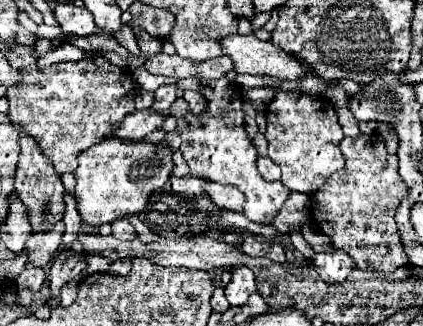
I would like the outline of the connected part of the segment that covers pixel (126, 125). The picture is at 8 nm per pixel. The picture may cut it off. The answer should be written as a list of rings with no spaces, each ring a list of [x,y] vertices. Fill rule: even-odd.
[[[151,109],[135,111],[119,123],[119,127],[113,131],[111,137],[117,137],[121,141],[141,141],[145,135],[159,129],[163,125],[163,121],[165,119],[159,117],[157,113],[153,113]]]

